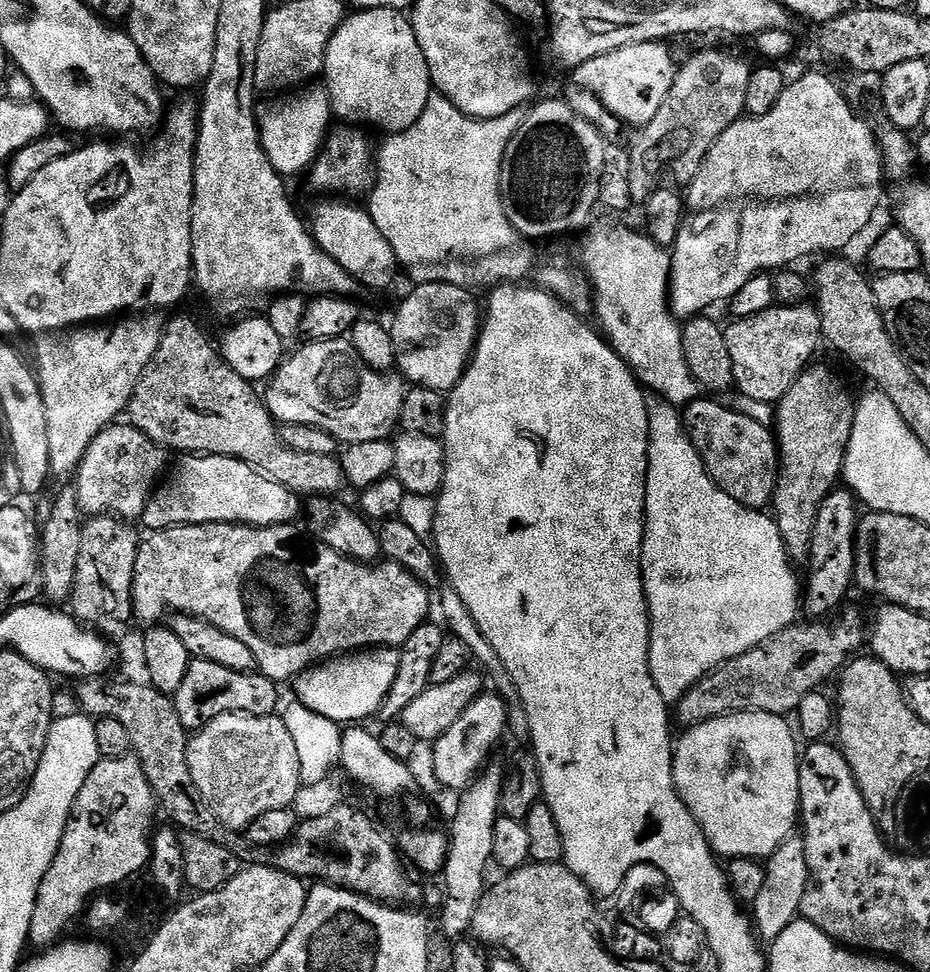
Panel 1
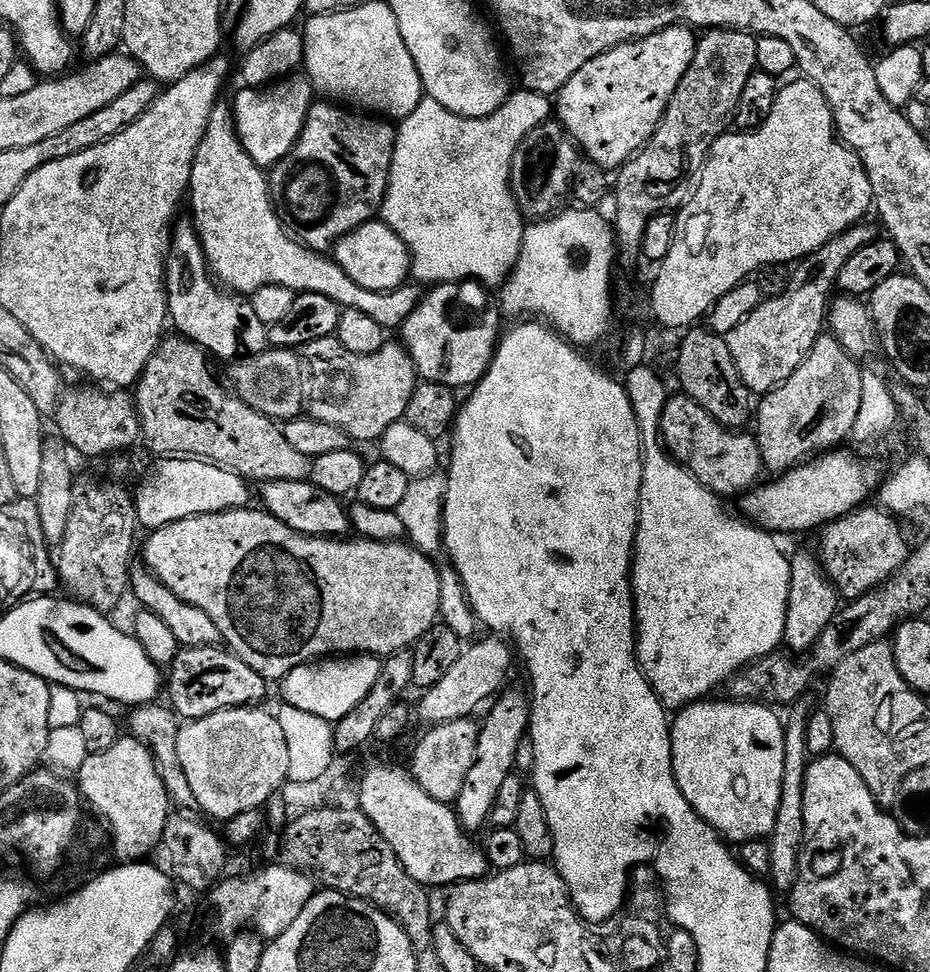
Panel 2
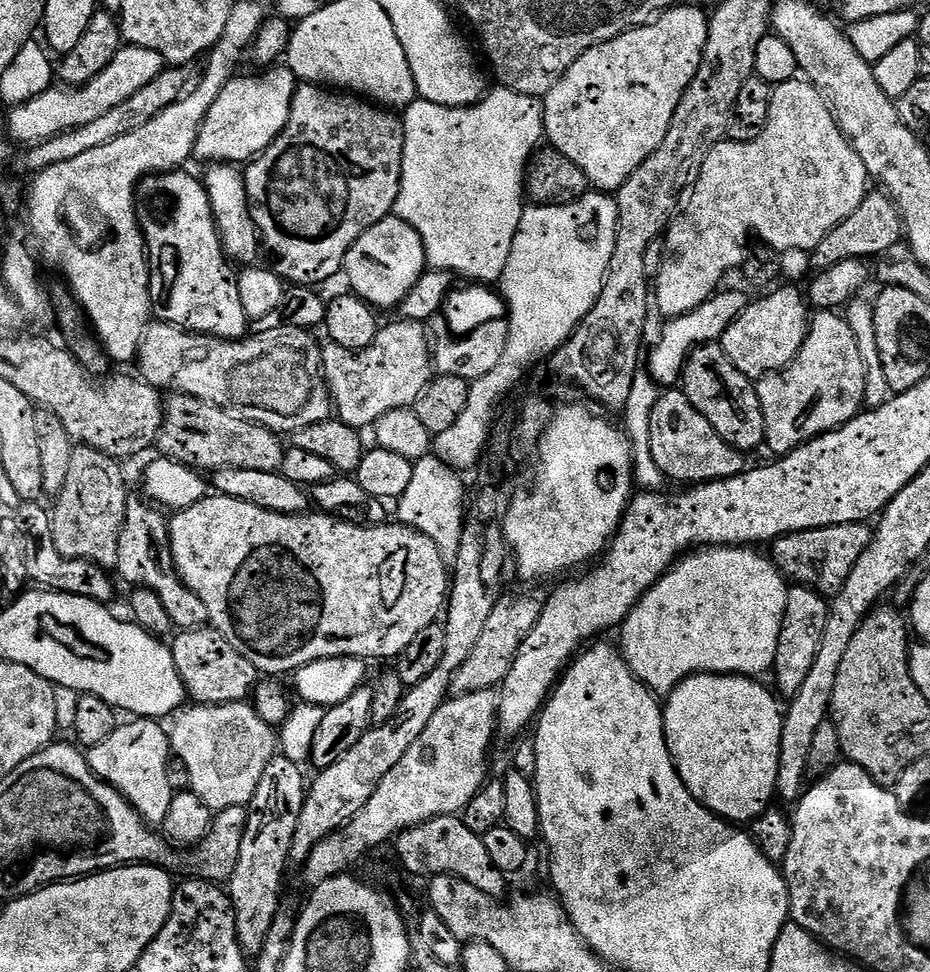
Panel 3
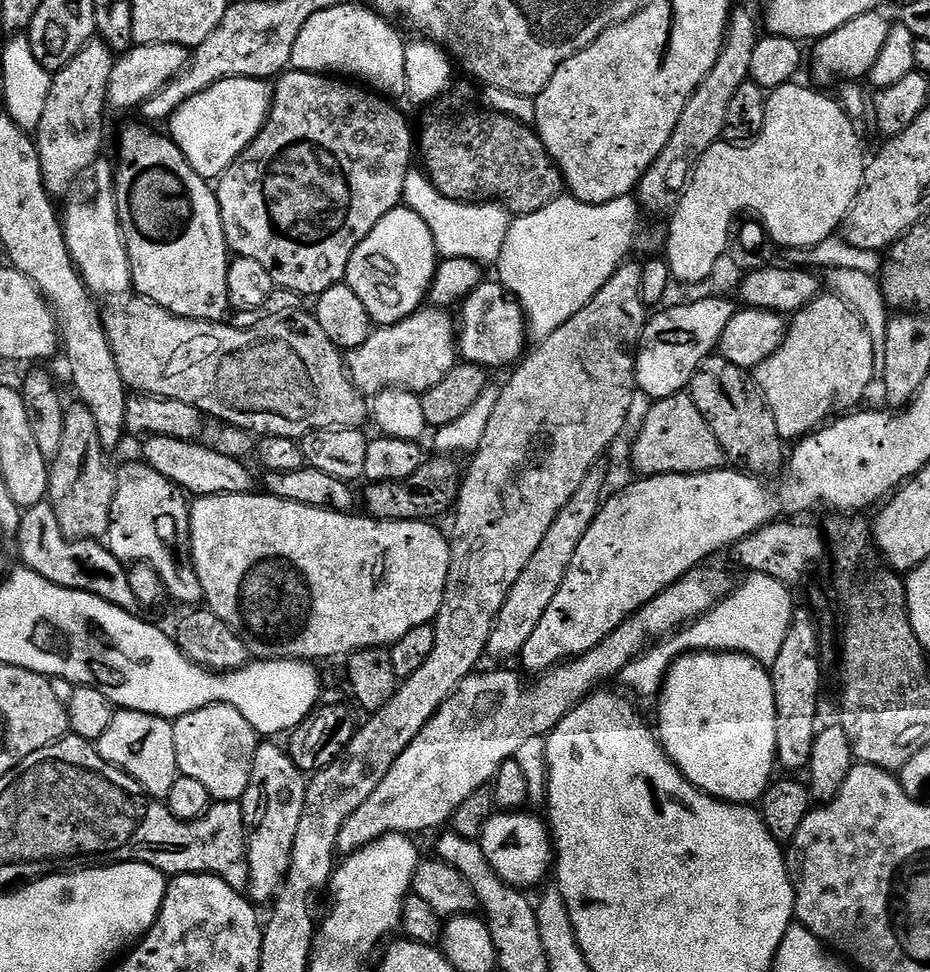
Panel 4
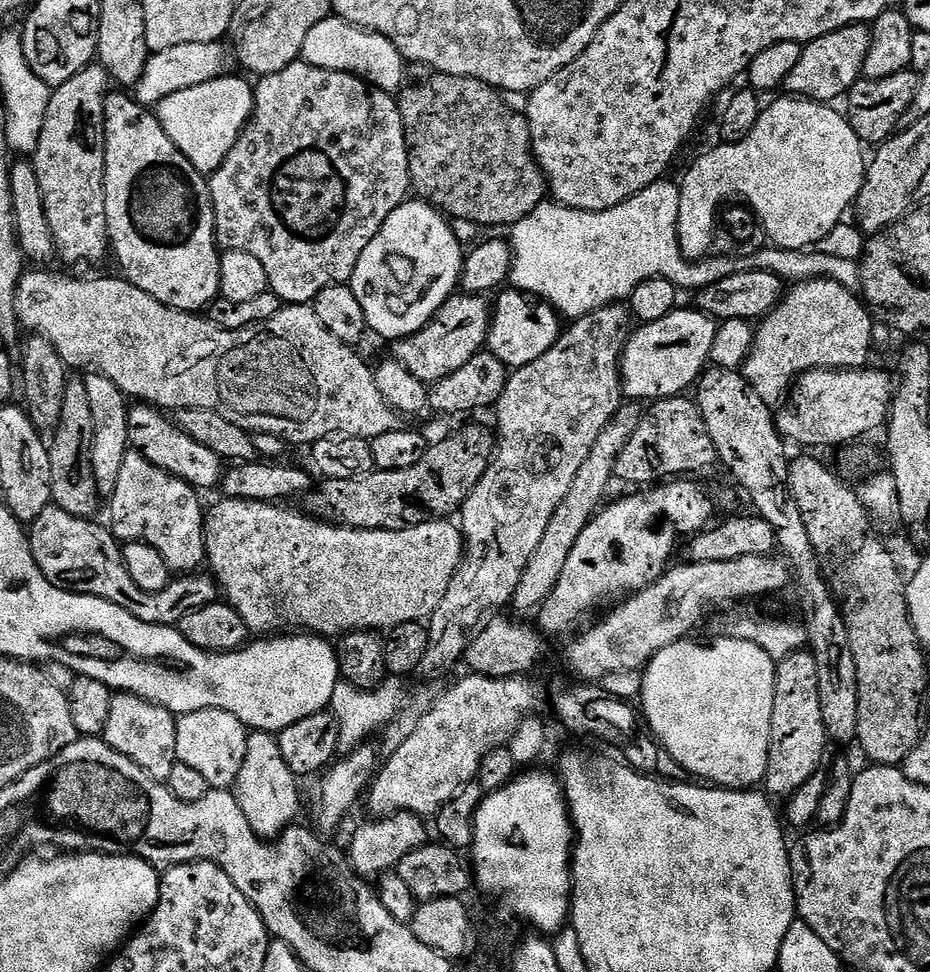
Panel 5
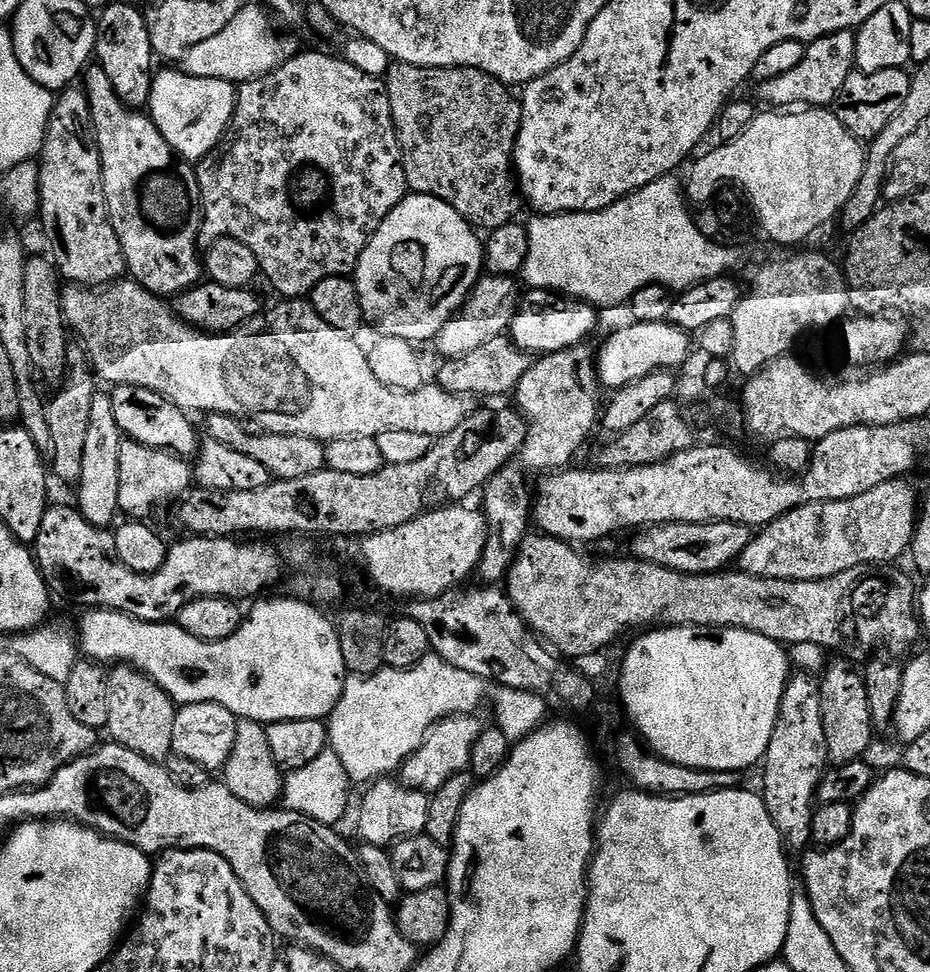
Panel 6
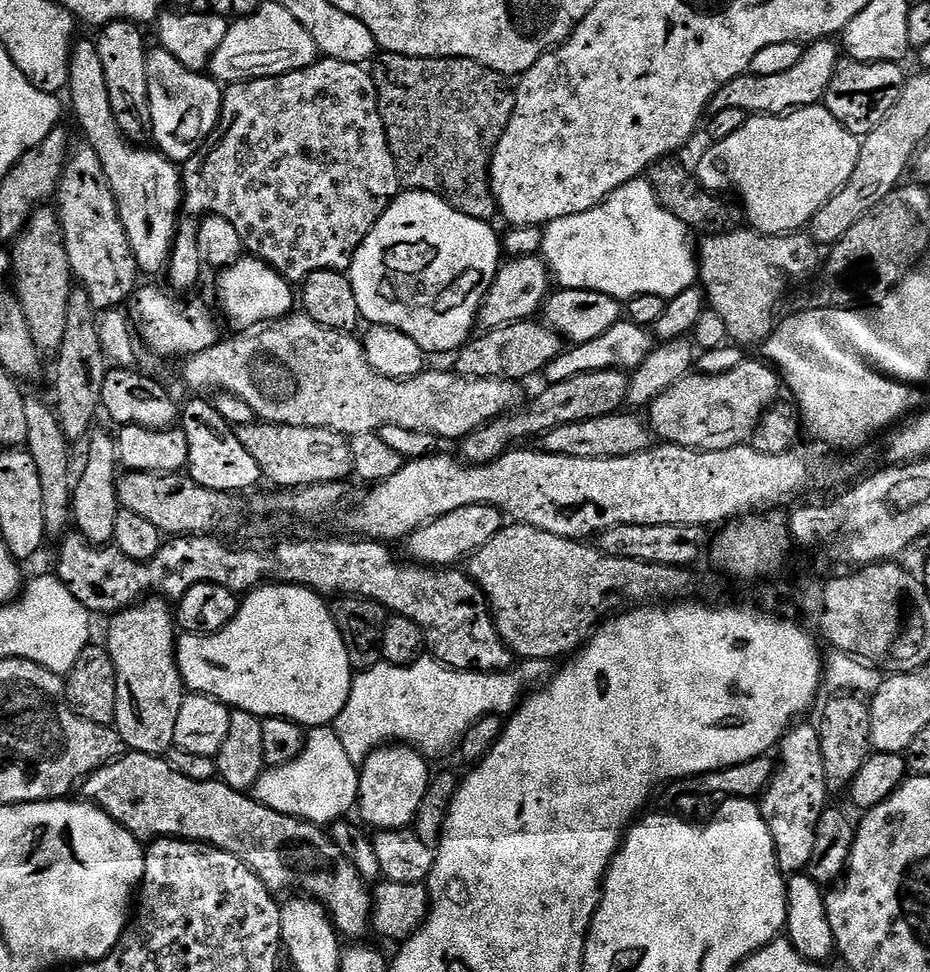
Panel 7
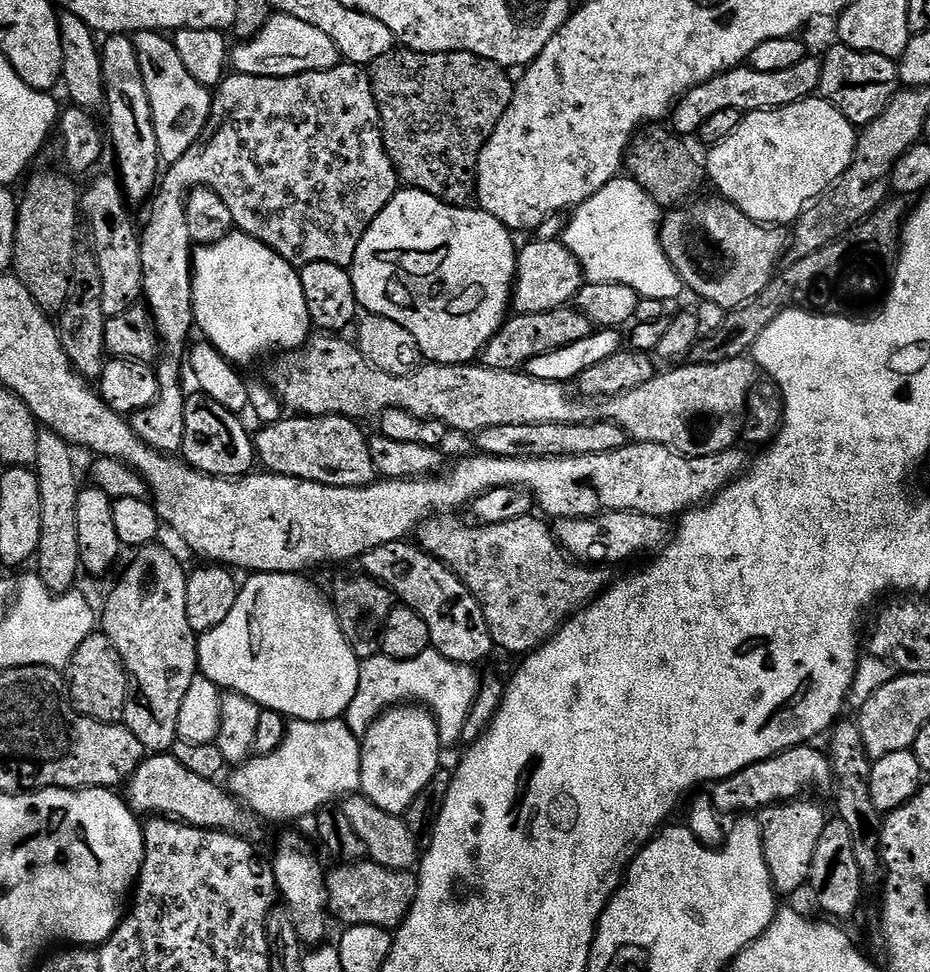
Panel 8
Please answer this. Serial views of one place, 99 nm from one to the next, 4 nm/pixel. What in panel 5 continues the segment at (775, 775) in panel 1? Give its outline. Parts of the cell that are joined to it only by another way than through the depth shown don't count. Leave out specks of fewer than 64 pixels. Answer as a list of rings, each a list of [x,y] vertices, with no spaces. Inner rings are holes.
[[[721,634],[713,644],[699,644],[696,638],[679,640],[658,654],[654,654],[647,668],[643,669],[644,685],[639,703],[642,715],[672,757],[701,781],[712,786],[733,790],[752,790],[768,773],[770,750],[770,714],[774,714],[774,678],[777,661],[754,646],[754,642],[735,640]]]

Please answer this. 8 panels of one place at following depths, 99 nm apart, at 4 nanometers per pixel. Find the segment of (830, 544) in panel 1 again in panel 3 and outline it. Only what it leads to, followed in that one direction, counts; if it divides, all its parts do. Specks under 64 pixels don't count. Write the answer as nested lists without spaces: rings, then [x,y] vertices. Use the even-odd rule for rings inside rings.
[[[789,587],[786,614],[782,618],[782,630],[778,634],[778,654],[774,654],[772,663],[772,672],[776,676],[775,691],[781,697],[791,698],[798,694],[802,682],[806,682],[809,677],[814,658],[818,658],[818,646],[822,642],[822,630],[826,630],[829,607],[829,601],[819,596],[814,589]]]

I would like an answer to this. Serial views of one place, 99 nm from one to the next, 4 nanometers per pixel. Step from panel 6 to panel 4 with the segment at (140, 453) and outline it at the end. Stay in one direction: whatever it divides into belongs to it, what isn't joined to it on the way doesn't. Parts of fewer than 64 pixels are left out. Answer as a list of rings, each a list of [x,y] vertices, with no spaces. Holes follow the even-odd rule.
[[[143,462],[119,465],[116,473],[112,521],[108,527],[106,543],[110,554],[114,554],[114,558],[118,558],[125,566],[149,564],[156,570],[158,578],[162,578],[162,586],[166,586],[169,601],[177,600],[180,604],[188,604],[184,606],[200,606],[204,604],[204,595],[202,594],[202,582],[198,582],[198,574],[192,569],[191,513],[189,497],[183,488],[170,482],[170,478],[162,478],[158,470],[154,470],[149,464]]]

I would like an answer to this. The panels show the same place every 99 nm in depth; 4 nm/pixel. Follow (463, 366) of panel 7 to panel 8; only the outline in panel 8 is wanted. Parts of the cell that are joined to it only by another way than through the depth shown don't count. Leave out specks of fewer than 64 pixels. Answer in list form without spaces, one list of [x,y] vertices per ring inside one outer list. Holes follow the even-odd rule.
[[[565,306],[542,314],[512,314],[505,319],[504,325],[496,331],[494,338],[486,342],[478,360],[486,368],[514,372],[523,369],[542,354],[550,354],[574,342],[582,342],[582,338],[592,335],[593,331],[594,325],[575,306]]]

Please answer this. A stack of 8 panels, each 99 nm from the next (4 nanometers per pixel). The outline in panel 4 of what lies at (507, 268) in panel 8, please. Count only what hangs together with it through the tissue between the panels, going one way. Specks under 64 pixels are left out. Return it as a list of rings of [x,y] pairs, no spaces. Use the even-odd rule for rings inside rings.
[[[401,206],[390,210],[390,214],[366,234],[358,250],[354,250],[346,282],[354,294],[358,294],[362,306],[366,306],[373,325],[397,324],[402,318],[419,312],[428,300],[437,263],[436,239],[430,226],[426,226],[414,210]]]

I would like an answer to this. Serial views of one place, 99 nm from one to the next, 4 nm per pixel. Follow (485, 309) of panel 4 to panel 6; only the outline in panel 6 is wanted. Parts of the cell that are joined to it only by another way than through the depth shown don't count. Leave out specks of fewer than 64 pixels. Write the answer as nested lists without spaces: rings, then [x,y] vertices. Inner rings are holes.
[[[528,290],[523,293],[522,299],[517,307],[510,335],[515,344],[523,352],[529,354],[547,354],[549,352],[561,352],[567,348],[573,348],[585,343],[588,335],[596,328],[597,305],[588,304],[585,300],[569,298],[563,294],[557,294],[547,290]]]

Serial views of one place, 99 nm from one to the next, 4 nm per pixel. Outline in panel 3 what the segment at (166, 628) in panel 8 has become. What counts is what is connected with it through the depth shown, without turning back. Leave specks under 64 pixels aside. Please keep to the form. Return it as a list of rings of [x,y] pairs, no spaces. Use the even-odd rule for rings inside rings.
[[[132,718],[129,724],[117,723],[114,734],[106,742],[87,749],[90,770],[110,786],[114,786],[138,810],[149,826],[163,825],[170,811],[174,787],[168,781],[168,756],[173,755],[169,733],[156,718]]]

